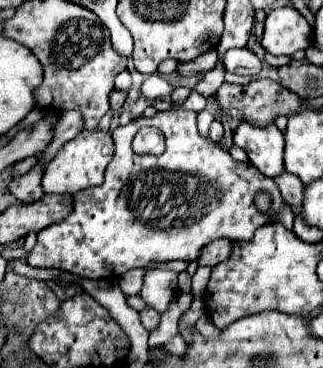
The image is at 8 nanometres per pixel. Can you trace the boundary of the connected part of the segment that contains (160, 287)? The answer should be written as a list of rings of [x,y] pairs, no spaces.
[[[151,269],[145,275],[141,297],[149,307],[159,313],[165,313],[169,303],[177,295],[177,273],[167,269]]]

